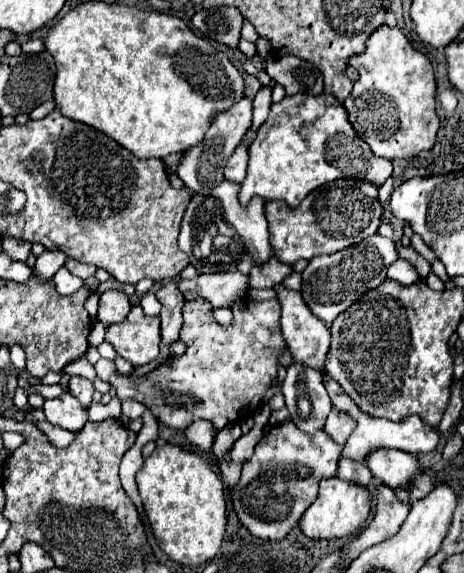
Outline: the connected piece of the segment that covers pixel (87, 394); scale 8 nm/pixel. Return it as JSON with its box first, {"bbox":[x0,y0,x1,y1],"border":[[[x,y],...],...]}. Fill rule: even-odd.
{"bbox":[68,377,94,405],"border":[[[70,377],[68,383],[68,393],[74,395],[82,405],[90,405],[92,403],[92,393],[94,393],[94,385],[92,381],[84,379],[84,377]]]}

